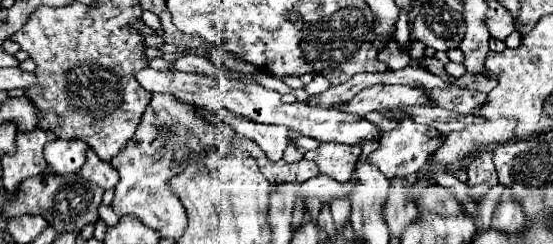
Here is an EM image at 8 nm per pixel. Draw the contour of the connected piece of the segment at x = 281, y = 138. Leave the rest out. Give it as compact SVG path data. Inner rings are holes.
M229 111L221 113L221 115L209 115L209 121L213 119L213 123L229 123L239 135L255 141L265 155L271 161L279 161L283 157L283 151L287 147L287 127L281 125L263 125L263 123L253 123L249 119L241 119Z

